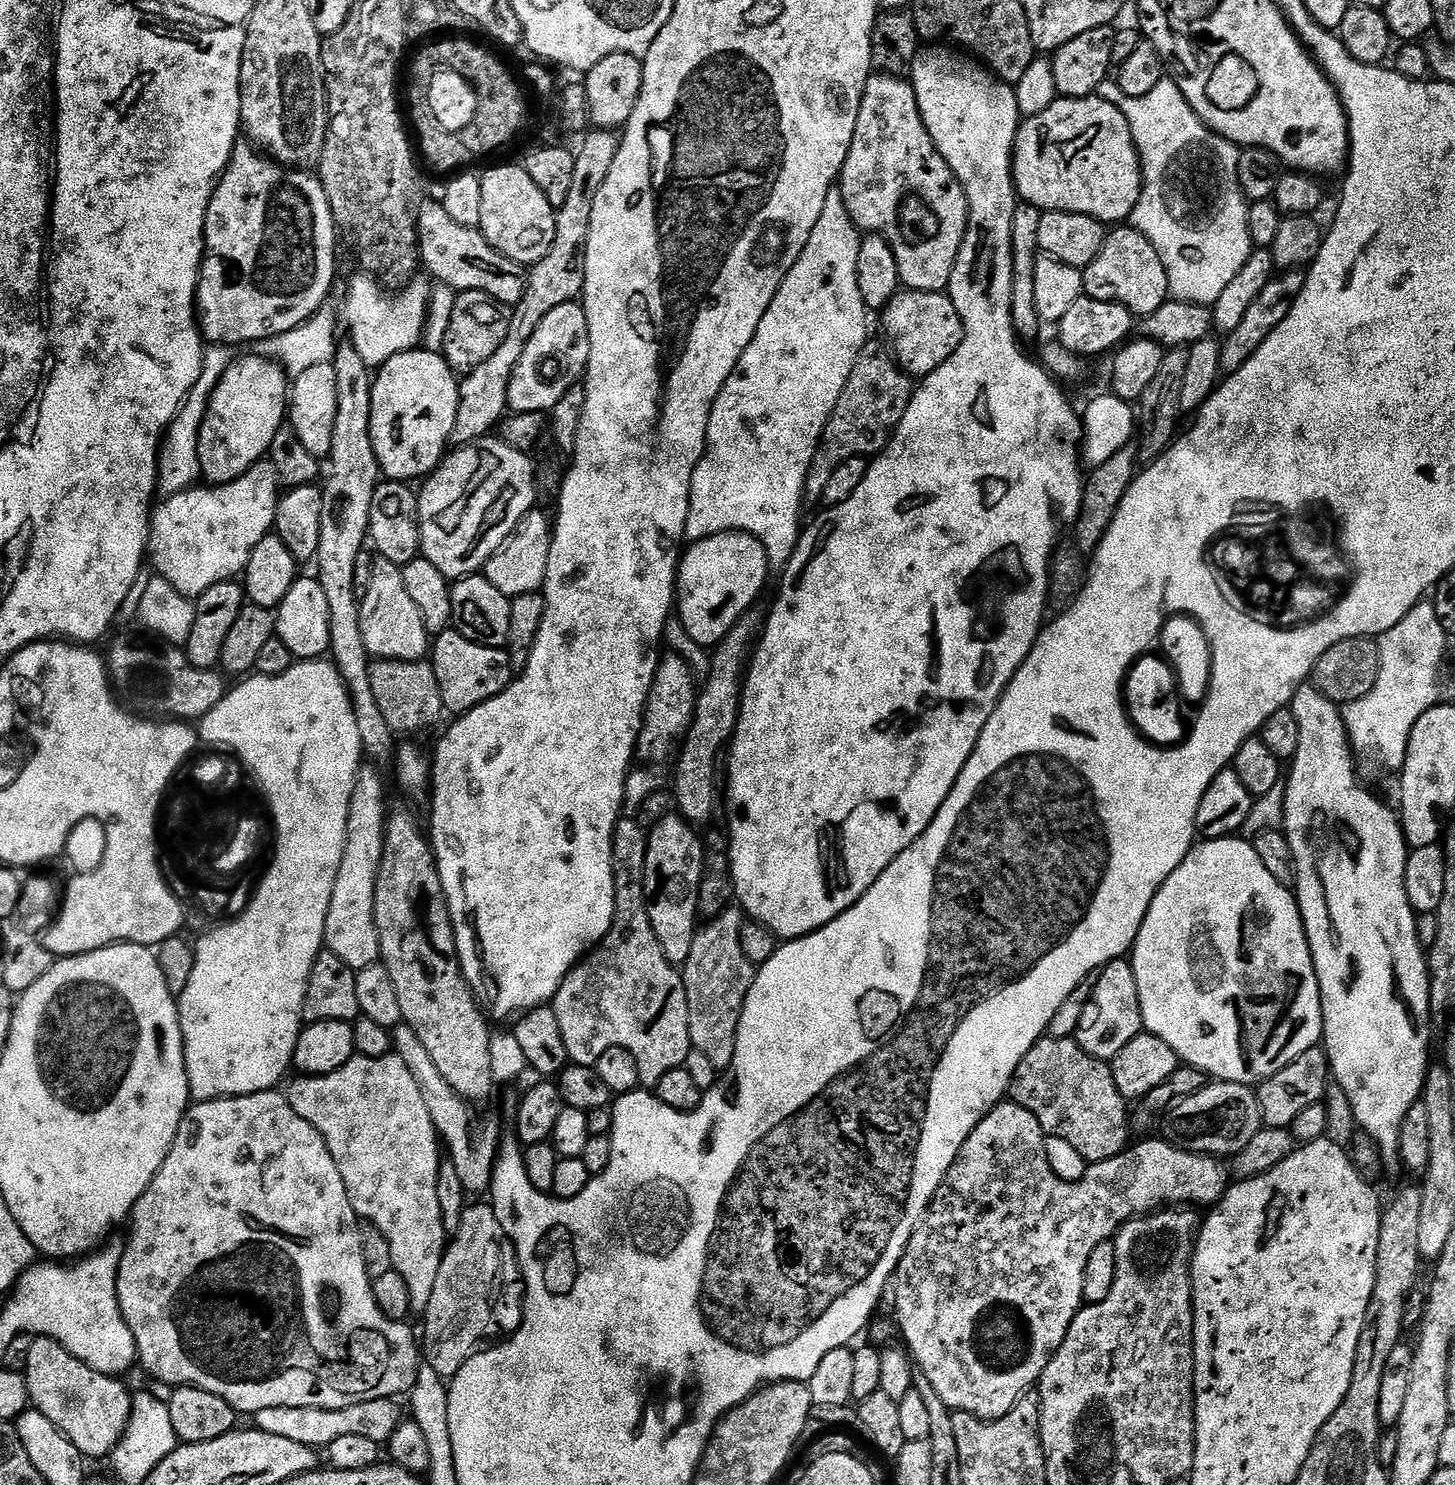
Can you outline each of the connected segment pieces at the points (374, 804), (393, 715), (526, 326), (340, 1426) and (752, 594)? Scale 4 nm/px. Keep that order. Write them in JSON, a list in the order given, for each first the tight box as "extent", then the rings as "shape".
[{"extent":[324,771,384,970],"shape":[[[361,771],[356,777],[352,805],[348,815],[348,833],[338,878],[334,882],[334,894],[330,898],[330,910],[326,914],[324,948],[338,954],[346,966],[359,970],[377,963],[380,958],[378,930],[374,922],[374,890],[376,871],[380,865],[384,845],[384,784],[376,772]]]},{"extent":[370,660,444,738],"shape":[[[376,660],[370,667],[370,690],[374,690],[378,710],[394,734],[405,732],[408,738],[412,738],[415,732],[426,731],[444,712],[438,678],[431,663],[424,660]]]},{"extent":[451,130,620,445],"shape":[[[588,130],[583,133],[582,139],[584,141],[581,142],[580,148],[575,149],[576,161],[570,194],[556,213],[554,242],[546,258],[531,265],[522,298],[511,309],[506,338],[502,338],[498,350],[494,350],[494,354],[490,354],[490,358],[486,358],[482,366],[478,366],[460,380],[458,418],[454,422],[451,439],[453,445],[474,444],[477,440],[485,439],[491,433],[488,431],[492,427],[493,431],[505,419],[509,411],[510,378],[518,366],[518,358],[522,358],[522,350],[526,350],[526,342],[534,338],[534,330],[538,330],[542,318],[546,318],[550,310],[581,299],[584,290],[584,255],[590,234],[592,200],[598,194],[602,182],[606,182],[610,166],[614,166],[614,158],[620,149],[620,136],[612,130]]]},{"extent":[254,1399,402,1450],"shape":[[[395,1399],[371,1400],[358,1402],[354,1406],[342,1406],[342,1410],[326,1410],[325,1408],[291,1408],[290,1406],[274,1406],[254,1413],[255,1427],[266,1434],[278,1434],[278,1438],[291,1438],[294,1442],[302,1442],[302,1446],[310,1446],[317,1450],[327,1449],[330,1442],[344,1436],[359,1434],[362,1438],[370,1438],[370,1442],[383,1445],[402,1421],[400,1408]]]},{"extent":[675,532,770,650],"shape":[[[719,532],[687,545],[676,569],[675,607],[686,634],[712,650],[753,607],[770,577],[768,555],[756,536],[745,532]]]}]

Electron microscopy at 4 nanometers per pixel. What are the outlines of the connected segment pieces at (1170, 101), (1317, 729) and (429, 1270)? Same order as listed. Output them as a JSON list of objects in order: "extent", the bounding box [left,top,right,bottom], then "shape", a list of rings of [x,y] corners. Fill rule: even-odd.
[{"extent":[1129,78,1254,306],"shape":[[[1170,78],[1158,82],[1158,86],[1154,86],[1154,90],[1150,90],[1150,94],[1146,94],[1140,101],[1140,107],[1142,107],[1142,111],[1139,112],[1138,118],[1129,117],[1130,130],[1136,143],[1136,152],[1140,155],[1140,174],[1144,178],[1144,188],[1140,191],[1138,206],[1132,211],[1130,217],[1131,227],[1137,228],[1148,239],[1150,246],[1154,246],[1154,250],[1158,250],[1158,258],[1162,258],[1162,266],[1166,270],[1168,291],[1175,299],[1184,300],[1187,304],[1211,306],[1215,304],[1218,294],[1222,294],[1222,290],[1226,290],[1226,285],[1238,275],[1238,270],[1242,270],[1242,266],[1246,266],[1246,262],[1254,250],[1248,229],[1249,201],[1244,199],[1244,193],[1240,191],[1240,183],[1238,182],[1238,158],[1241,149],[1225,140],[1223,136],[1216,135],[1212,129],[1207,128],[1196,117],[1196,111],[1189,106],[1186,98],[1178,90],[1178,86]]]},{"extent":[1282,682,1430,1161],"shape":[[[1305,682],[1297,688],[1292,696],[1290,709],[1294,721],[1298,726],[1298,748],[1290,761],[1286,779],[1283,781],[1284,790],[1284,822],[1282,831],[1288,840],[1292,851],[1294,865],[1294,895],[1296,903],[1300,905],[1300,917],[1304,920],[1304,929],[1308,945],[1312,951],[1312,961],[1316,967],[1316,977],[1320,987],[1320,1001],[1324,1015],[1324,1034],[1322,1047],[1328,1054],[1328,1067],[1335,1083],[1346,1090],[1346,1098],[1350,1098],[1350,1106],[1354,1106],[1357,1125],[1370,1134],[1380,1150],[1385,1161],[1395,1161],[1398,1156],[1398,1134],[1402,1126],[1402,1118],[1406,1118],[1406,1110],[1414,1106],[1421,1099],[1424,1091],[1424,1079],[1430,1067],[1428,1060],[1428,1020],[1430,1021],[1430,1002],[1428,990],[1428,962],[1425,949],[1420,948],[1418,934],[1416,933],[1416,915],[1412,911],[1410,902],[1406,898],[1406,862],[1410,848],[1405,844],[1403,830],[1397,813],[1392,812],[1372,792],[1367,792],[1360,785],[1361,777],[1358,775],[1358,765],[1352,755],[1352,745],[1348,743],[1348,731],[1344,725],[1341,709],[1325,698],[1311,683]]]},{"extent":[286,1054,446,1314],"shape":[[[395,1054],[382,1058],[355,1055],[350,1062],[346,1062],[346,1066],[334,1070],[334,1074],[296,1078],[286,1088],[286,1095],[297,1114],[306,1118],[306,1122],[310,1122],[310,1126],[322,1134],[326,1150],[330,1150],[334,1166],[338,1166],[338,1174],[342,1174],[353,1213],[360,1220],[368,1220],[378,1226],[386,1242],[390,1242],[392,1267],[406,1282],[412,1312],[423,1314],[428,1308],[430,1294],[434,1294],[438,1266],[442,1266],[446,1247],[444,1217],[440,1215],[438,1206],[442,1141],[436,1134],[430,1110],[426,1110],[426,1102],[422,1102],[418,1082],[414,1082],[406,1062]]]}]

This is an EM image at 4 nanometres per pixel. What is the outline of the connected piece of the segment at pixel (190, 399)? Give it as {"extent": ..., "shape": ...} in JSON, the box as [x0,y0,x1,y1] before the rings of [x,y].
{"extent":[156,346,234,498],"shape":[[[224,346],[205,347],[202,374],[198,374],[198,382],[194,382],[190,394],[180,407],[180,413],[172,419],[171,424],[168,425],[168,431],[162,437],[160,456],[156,459],[156,490],[161,497],[167,498],[179,492],[185,492],[186,489],[197,483],[200,476],[198,438],[210,398],[214,394],[222,374],[226,374],[229,364],[234,359],[233,353],[228,352],[231,351]]]}

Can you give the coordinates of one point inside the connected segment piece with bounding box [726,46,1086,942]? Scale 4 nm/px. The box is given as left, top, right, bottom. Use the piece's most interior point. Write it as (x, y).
(904, 612)

